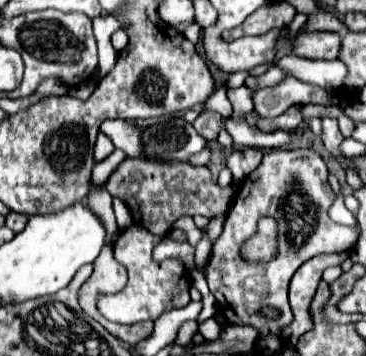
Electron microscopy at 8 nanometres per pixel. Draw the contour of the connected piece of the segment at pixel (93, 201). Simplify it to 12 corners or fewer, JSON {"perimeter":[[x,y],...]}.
{"perimeter":[[103,186],[87,196],[89,208],[107,228],[107,244],[117,224],[111,200]]}

